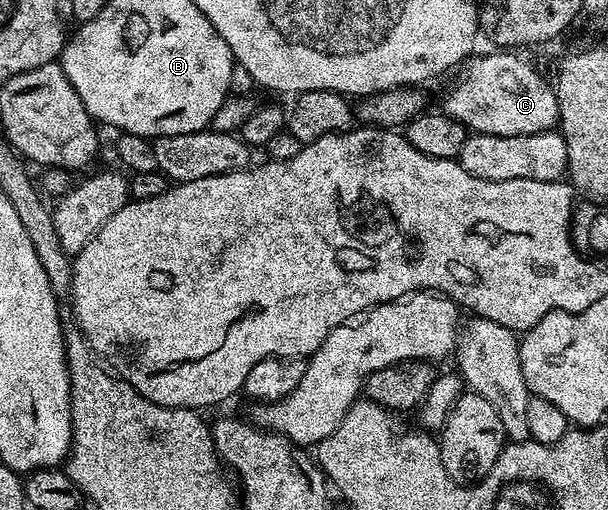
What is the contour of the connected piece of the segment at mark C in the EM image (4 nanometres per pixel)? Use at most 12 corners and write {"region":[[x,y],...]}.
{"region":[[515,52],[472,57],[441,106],[481,134],[555,130],[559,101]]}

